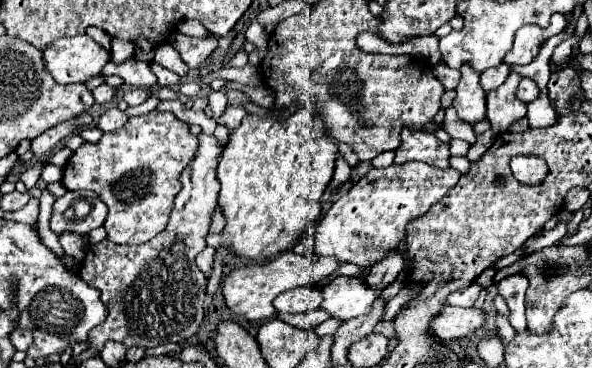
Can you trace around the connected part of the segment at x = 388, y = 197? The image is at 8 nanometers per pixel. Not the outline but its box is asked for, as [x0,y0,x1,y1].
[313,161,461,269]

